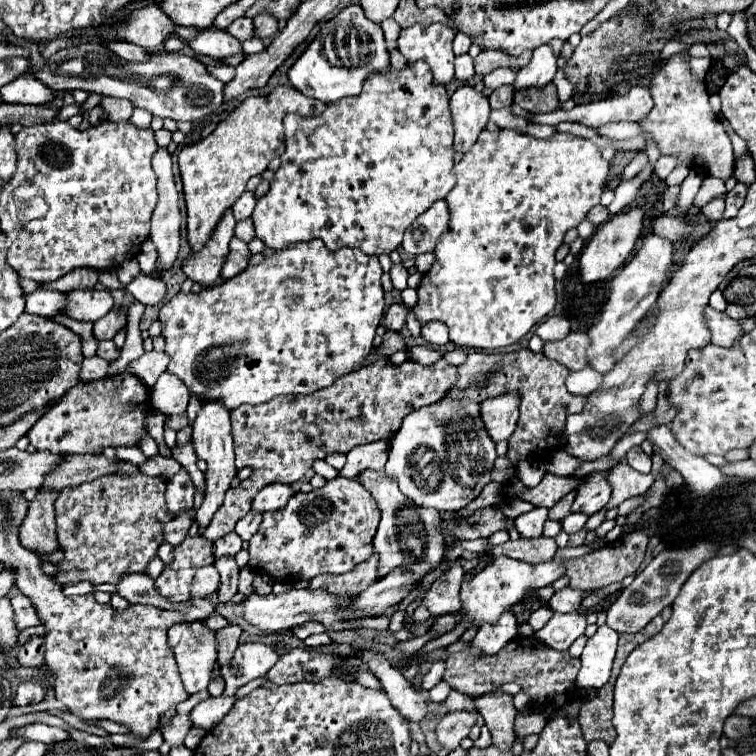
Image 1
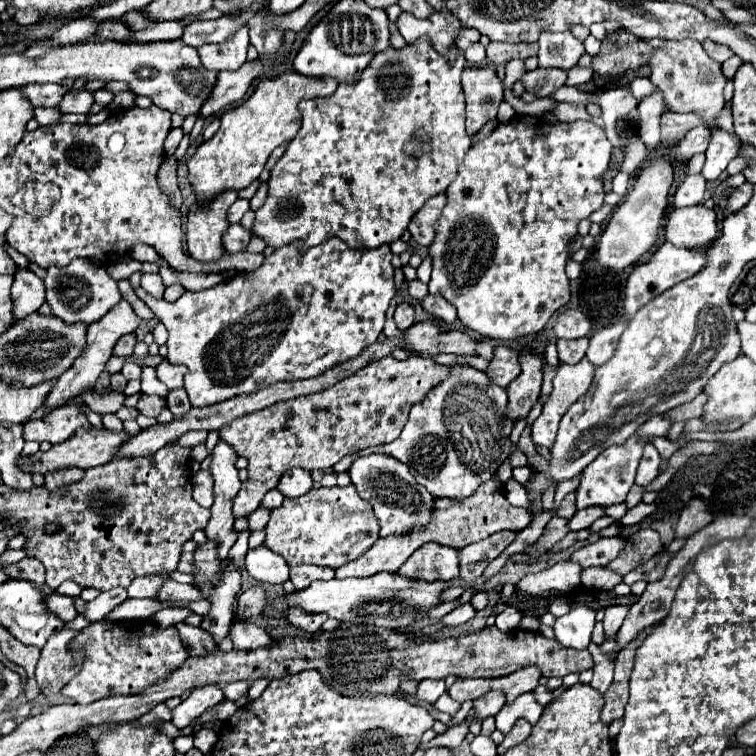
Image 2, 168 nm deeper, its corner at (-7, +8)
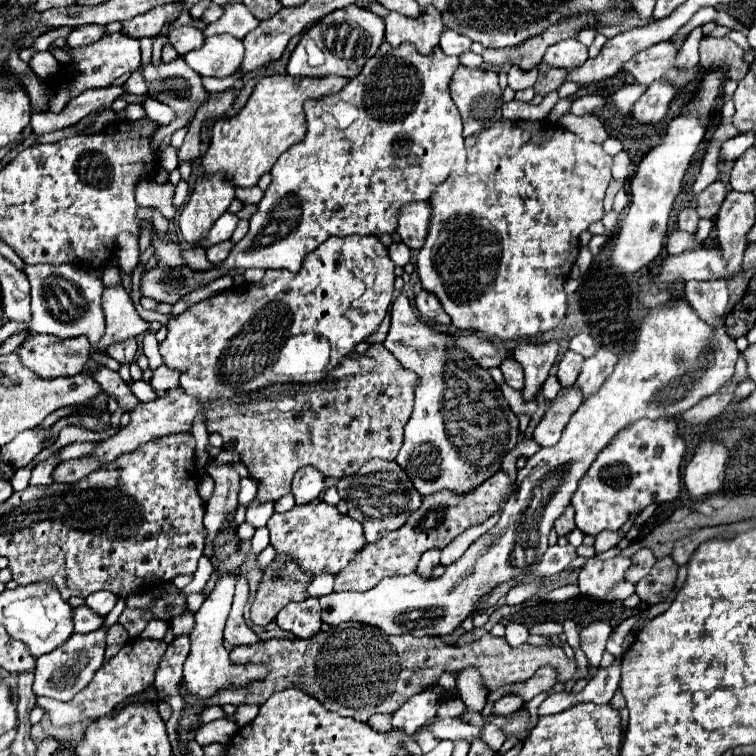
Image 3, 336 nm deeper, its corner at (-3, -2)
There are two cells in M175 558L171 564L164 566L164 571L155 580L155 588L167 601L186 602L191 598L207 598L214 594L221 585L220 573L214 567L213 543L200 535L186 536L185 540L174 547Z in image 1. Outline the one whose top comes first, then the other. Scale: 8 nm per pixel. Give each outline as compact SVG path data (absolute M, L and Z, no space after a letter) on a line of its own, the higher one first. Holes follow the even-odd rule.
M200 535L186 536L185 540L174 547L175 558L164 566L164 571L155 580L155 588L167 601L176 603L191 599L191 587L197 570L213 565L213 543Z
M214 565L197 570L191 587L191 598L207 598L214 594L221 585L220 573Z

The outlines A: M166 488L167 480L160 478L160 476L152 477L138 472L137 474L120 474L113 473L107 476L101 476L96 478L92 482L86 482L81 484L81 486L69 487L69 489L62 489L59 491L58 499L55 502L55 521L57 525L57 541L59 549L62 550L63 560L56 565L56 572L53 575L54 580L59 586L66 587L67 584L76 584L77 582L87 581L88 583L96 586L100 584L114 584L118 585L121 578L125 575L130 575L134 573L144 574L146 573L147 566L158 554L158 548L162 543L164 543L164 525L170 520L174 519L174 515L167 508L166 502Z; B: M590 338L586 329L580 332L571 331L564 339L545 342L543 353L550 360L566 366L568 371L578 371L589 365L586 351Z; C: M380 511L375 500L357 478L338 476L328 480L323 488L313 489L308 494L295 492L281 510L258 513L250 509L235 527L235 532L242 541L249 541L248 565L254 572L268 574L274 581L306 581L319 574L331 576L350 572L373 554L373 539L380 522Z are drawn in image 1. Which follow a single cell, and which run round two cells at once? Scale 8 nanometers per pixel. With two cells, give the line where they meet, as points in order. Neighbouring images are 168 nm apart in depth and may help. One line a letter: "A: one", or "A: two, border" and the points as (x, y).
A: one
B: one
C: two, border (263, 513), (259, 527), (249, 538), (249, 541)

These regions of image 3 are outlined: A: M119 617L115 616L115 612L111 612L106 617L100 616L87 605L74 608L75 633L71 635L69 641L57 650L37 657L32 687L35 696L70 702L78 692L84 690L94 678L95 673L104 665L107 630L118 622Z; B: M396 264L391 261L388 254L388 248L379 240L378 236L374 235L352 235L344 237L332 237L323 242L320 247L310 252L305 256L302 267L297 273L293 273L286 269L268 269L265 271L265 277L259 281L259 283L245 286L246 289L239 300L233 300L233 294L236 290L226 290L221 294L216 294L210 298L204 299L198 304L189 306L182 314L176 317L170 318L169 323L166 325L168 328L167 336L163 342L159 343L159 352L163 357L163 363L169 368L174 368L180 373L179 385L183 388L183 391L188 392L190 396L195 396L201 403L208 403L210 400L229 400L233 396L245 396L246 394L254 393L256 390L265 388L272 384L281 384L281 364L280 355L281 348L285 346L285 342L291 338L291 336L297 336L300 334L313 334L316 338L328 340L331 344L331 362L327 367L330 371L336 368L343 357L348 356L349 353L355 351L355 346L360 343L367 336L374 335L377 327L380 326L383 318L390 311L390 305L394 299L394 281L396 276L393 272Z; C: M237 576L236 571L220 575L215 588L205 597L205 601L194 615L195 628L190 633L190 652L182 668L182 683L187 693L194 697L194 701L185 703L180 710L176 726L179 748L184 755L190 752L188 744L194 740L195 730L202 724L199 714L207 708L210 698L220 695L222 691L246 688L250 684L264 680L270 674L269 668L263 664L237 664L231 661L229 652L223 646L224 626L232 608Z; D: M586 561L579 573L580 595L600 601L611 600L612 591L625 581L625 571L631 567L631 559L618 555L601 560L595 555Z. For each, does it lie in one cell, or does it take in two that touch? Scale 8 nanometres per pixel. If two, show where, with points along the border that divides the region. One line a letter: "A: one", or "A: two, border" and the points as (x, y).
A: two, border (106, 617), (97, 629), (89, 632), (75, 633)
B: one
C: one
D: one

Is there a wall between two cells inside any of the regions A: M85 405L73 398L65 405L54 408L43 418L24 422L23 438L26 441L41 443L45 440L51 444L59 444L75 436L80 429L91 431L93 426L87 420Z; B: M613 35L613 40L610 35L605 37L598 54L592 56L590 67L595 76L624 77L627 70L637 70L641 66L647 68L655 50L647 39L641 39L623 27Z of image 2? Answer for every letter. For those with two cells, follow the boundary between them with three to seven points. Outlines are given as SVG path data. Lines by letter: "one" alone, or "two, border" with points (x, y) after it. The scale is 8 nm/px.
A: one
B: one

